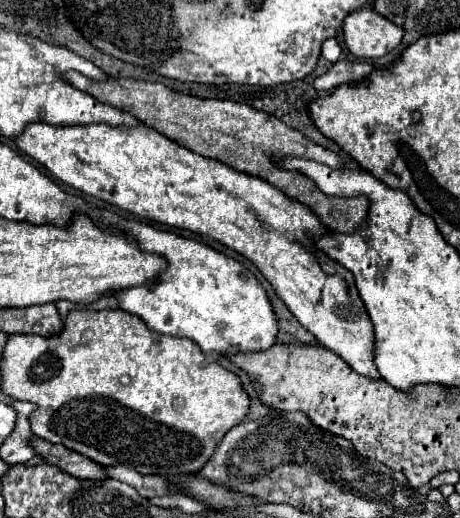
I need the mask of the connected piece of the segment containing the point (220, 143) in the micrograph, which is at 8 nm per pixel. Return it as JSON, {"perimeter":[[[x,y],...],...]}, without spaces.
{"perimeter":[[[69,72],[67,74],[69,82],[91,94],[103,104],[115,106],[119,110],[125,110],[133,114],[137,120],[145,122],[149,128],[157,130],[159,134],[175,140],[177,144],[219,160],[239,172],[259,176],[273,184],[275,188],[283,190],[289,198],[295,198],[297,202],[309,206],[319,220],[337,234],[351,234],[357,228],[363,228],[367,224],[369,216],[369,198],[337,198],[337,196],[327,196],[317,190],[315,182],[307,178],[301,172],[295,170],[285,170],[277,162],[277,158],[311,158],[315,162],[327,164],[329,168],[343,170],[343,162],[335,152],[327,152],[323,146],[311,142],[307,136],[301,132],[289,128],[287,124],[279,122],[275,116],[269,116],[267,112],[255,110],[247,104],[231,102],[231,100],[203,100],[195,98],[183,92],[175,92],[161,82],[137,82],[137,80],[127,80],[127,78],[109,78],[107,82],[97,82],[81,76],[79,72]]]}

